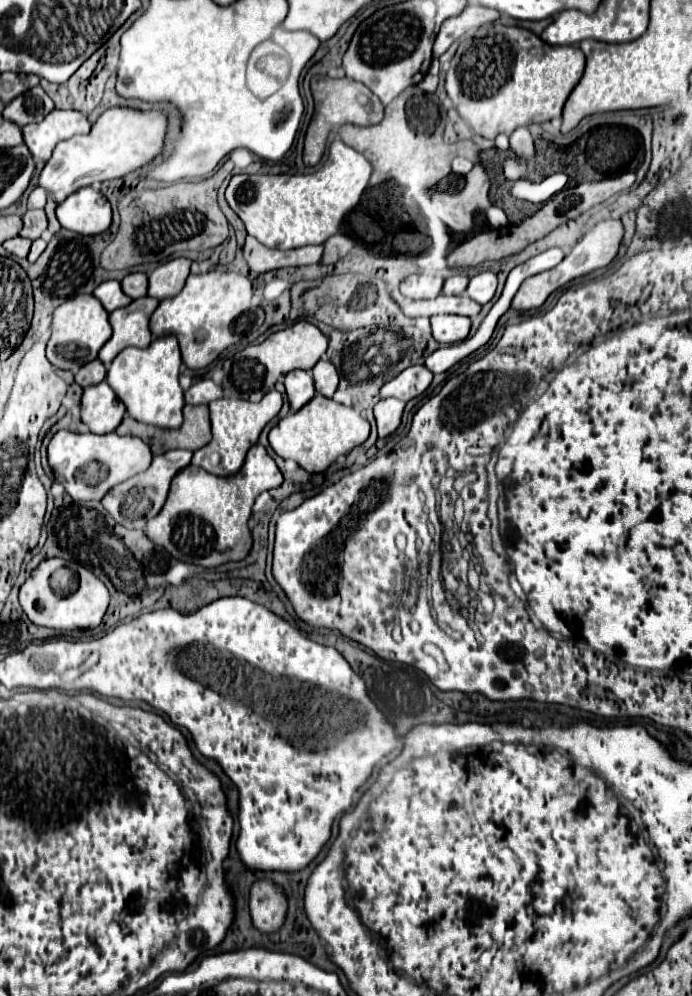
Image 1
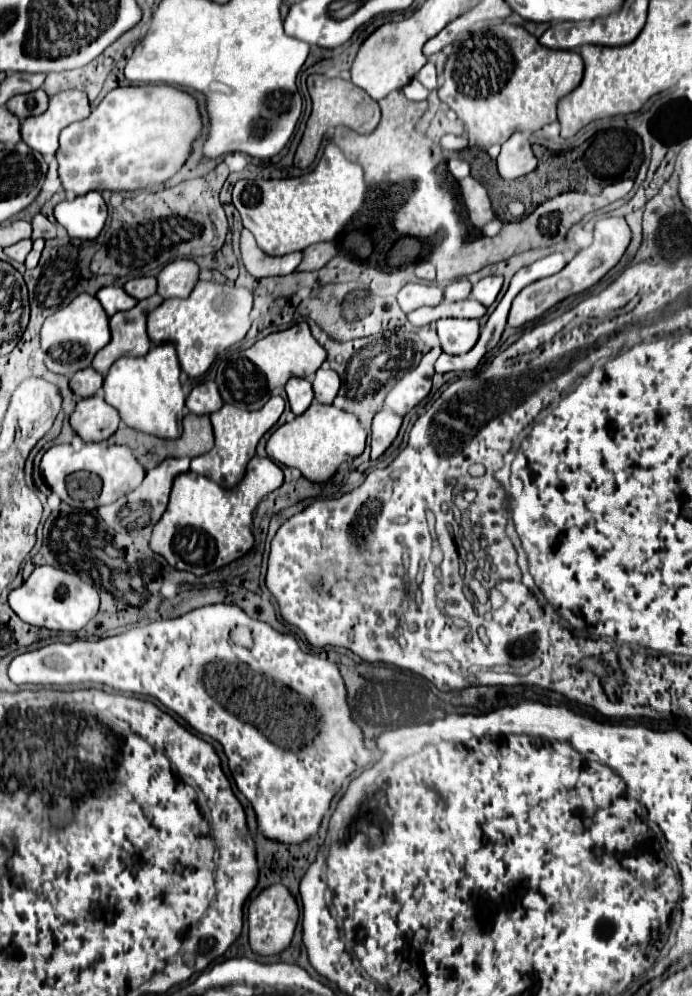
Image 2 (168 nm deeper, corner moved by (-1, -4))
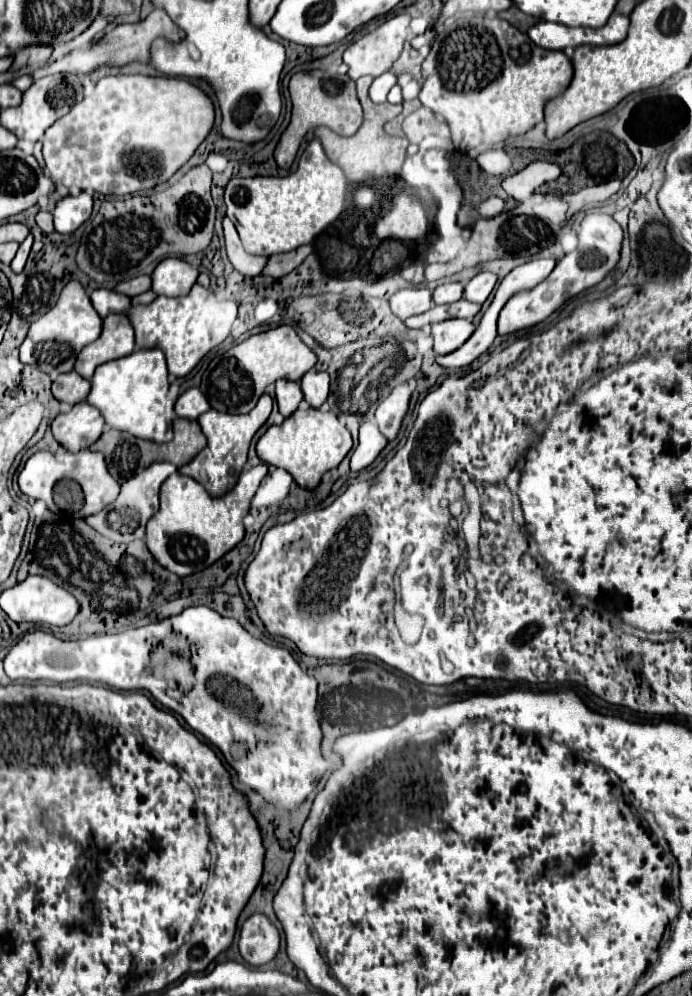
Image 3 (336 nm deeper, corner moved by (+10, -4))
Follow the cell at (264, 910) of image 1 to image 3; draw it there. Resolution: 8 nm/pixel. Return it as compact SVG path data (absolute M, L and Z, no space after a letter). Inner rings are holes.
M264 913L250 915L240 933L240 955L250 965L272 961L280 947L280 931Z

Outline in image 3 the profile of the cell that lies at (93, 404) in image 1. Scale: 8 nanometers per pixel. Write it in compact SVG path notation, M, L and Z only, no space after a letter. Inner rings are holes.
M88 401L74 405L68 413L60 413L52 421L52 433L56 441L68 451L88 449L104 429L104 419L96 407Z

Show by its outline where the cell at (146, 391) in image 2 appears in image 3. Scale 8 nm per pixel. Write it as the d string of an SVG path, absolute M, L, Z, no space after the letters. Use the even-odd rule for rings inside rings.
M140 349L122 359L102 363L92 377L88 403L100 409L108 427L154 443L166 443L176 413L174 401L168 397L168 369L164 353L160 349Z

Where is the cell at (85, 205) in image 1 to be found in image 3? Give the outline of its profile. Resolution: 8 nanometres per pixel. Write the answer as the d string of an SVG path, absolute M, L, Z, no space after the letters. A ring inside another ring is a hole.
M78 193L64 197L56 203L52 215L58 233L74 233L92 215L92 195Z

